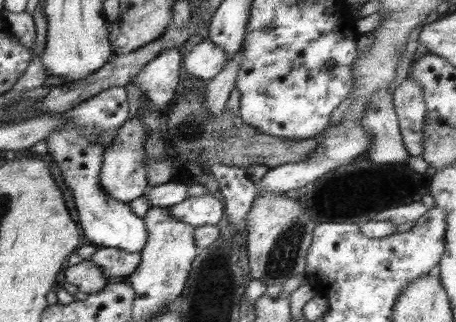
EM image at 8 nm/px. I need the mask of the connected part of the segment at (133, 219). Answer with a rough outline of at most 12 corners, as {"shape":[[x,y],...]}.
{"shape":[[126,86],[62,114],[45,141],[91,246],[140,253],[145,221],[98,186],[103,129],[130,117]]}

